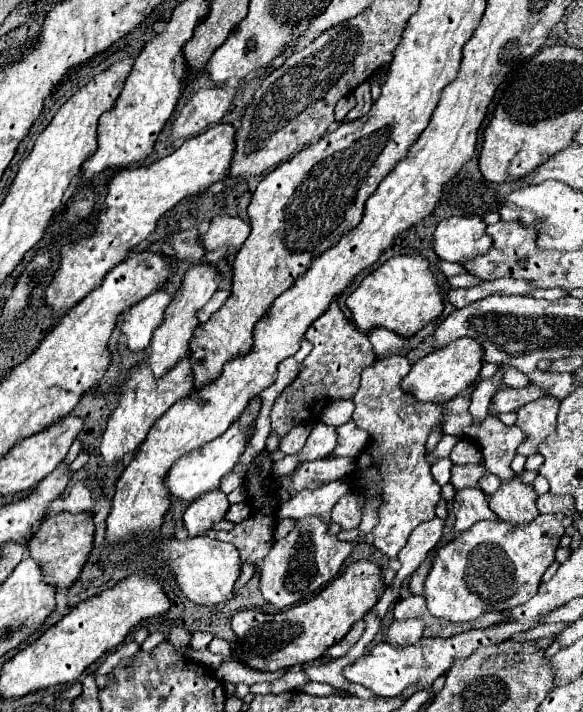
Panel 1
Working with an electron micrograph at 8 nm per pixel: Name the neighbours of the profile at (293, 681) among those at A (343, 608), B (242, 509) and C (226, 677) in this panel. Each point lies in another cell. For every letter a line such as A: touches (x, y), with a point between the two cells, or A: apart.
A: touches (294, 666)
B: apart
C: touches (269, 680)

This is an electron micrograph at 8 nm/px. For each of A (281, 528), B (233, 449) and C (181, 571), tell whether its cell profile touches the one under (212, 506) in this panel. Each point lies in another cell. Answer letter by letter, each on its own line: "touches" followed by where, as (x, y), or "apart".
A: apart
B: touches (205, 493)
C: touches (199, 535)

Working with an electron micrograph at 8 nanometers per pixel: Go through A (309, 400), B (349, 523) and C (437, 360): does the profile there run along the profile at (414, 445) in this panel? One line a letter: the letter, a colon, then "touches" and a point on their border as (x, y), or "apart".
A: touches (360, 377)
B: touches (357, 499)
C: touches (412, 394)

